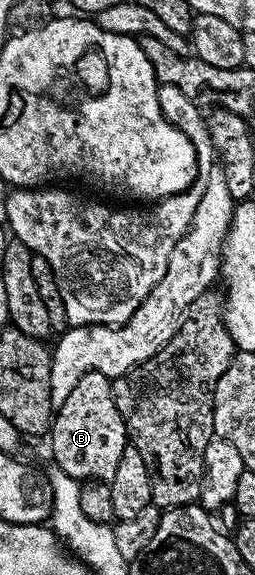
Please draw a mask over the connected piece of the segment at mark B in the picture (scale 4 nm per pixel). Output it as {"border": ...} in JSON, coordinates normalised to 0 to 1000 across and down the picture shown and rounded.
{"border":[[[314,649],[290,659],[294,671],[263,692],[235,704],[227,699],[192,748],[212,807],[290,837],[427,840],[459,826],[459,805],[475,805],[475,791],[506,772],[498,744],[435,678],[439,657],[408,649]]]}

